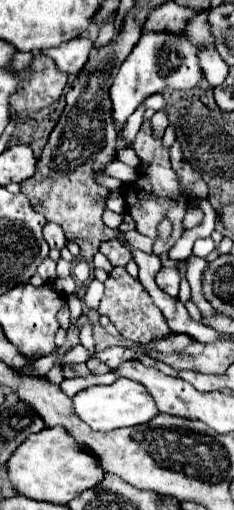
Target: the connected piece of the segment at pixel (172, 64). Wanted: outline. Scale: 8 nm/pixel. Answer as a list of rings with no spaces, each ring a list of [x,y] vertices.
[[[146,33],[142,39],[134,45],[132,53],[122,63],[112,87],[110,87],[110,103],[112,103],[112,115],[114,123],[122,131],[126,125],[126,119],[134,113],[134,109],[140,105],[142,99],[146,99],[152,93],[164,91],[166,87],[174,89],[190,89],[202,79],[202,71],[196,57],[198,49],[192,47],[182,33],[170,35],[170,33]]]

